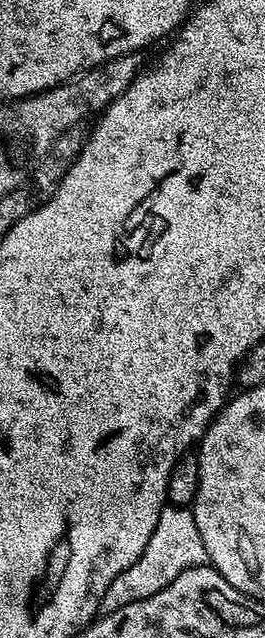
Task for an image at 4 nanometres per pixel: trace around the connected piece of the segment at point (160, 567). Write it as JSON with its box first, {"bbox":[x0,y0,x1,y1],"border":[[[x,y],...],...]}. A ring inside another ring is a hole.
{"bbox":[99,505,208,615],"border":[[[174,505],[164,506],[159,515],[157,529],[153,529],[153,537],[149,537],[149,545],[145,545],[145,553],[125,573],[121,573],[105,589],[105,597],[99,606],[103,615],[113,613],[117,609],[125,609],[125,605],[133,605],[133,601],[145,601],[145,597],[153,597],[153,593],[161,593],[169,581],[181,577],[185,569],[204,566],[208,562],[205,553],[205,541],[201,541],[201,533],[197,533],[197,521],[194,510]]]}

